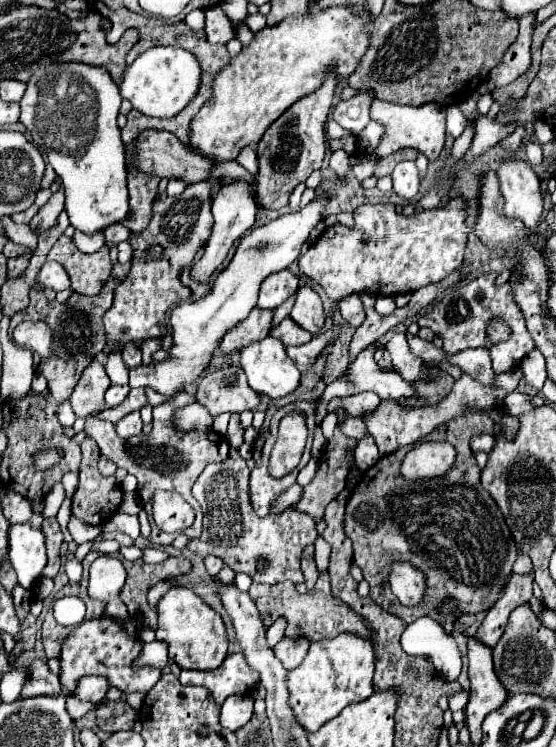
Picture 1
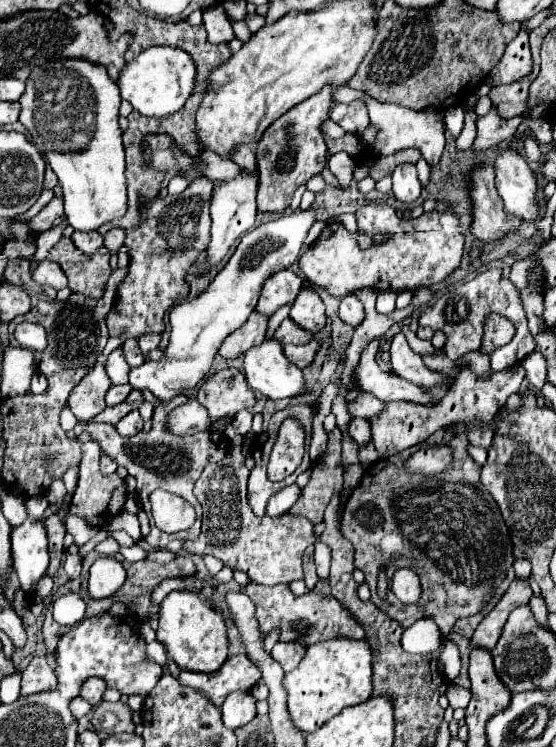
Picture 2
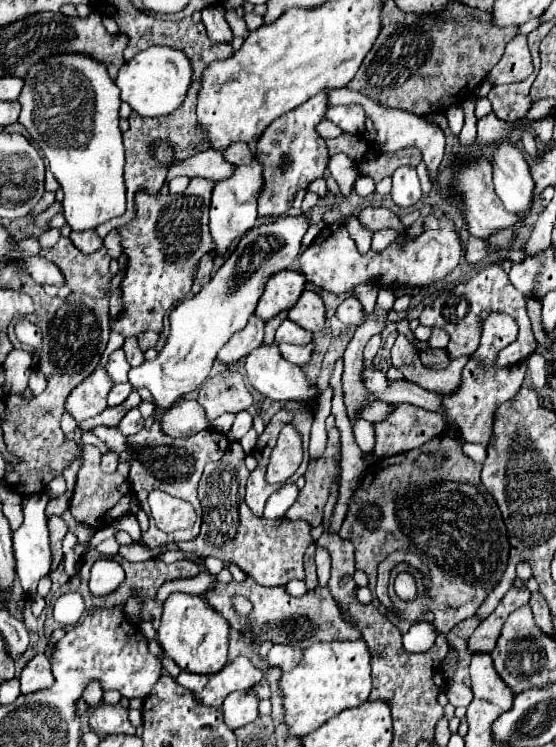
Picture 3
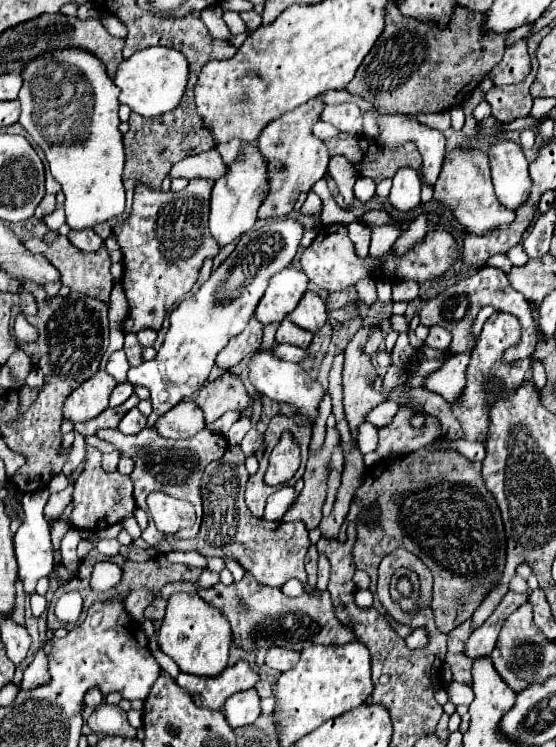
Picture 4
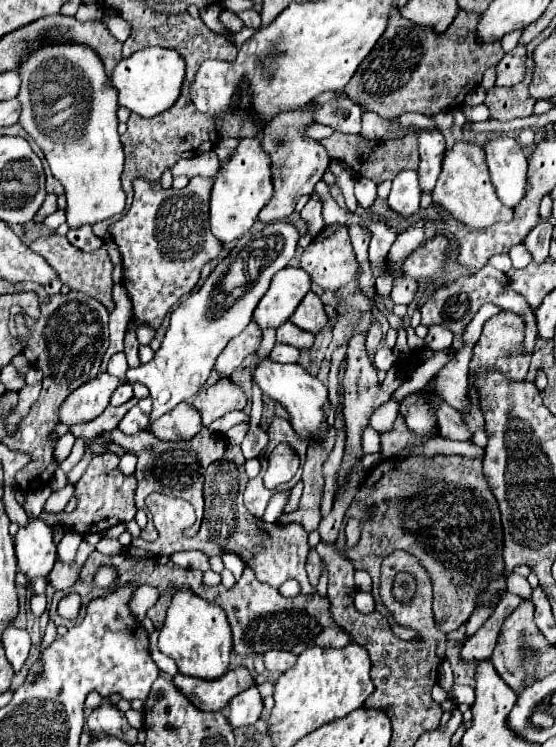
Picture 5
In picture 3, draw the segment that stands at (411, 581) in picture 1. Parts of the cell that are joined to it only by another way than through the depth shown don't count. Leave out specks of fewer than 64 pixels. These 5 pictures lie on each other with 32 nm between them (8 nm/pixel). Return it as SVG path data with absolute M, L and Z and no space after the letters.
M400 572L394 580L394 590L398 594L400 600L404 602L410 602L410 600L416 600L418 596L418 588L416 588L416 578L410 574L410 572Z

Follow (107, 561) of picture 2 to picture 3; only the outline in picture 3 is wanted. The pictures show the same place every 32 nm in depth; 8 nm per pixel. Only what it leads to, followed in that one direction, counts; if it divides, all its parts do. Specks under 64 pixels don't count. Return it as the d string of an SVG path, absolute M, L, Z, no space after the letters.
M98 558L90 572L90 592L106 596L124 582L124 568L112 558Z

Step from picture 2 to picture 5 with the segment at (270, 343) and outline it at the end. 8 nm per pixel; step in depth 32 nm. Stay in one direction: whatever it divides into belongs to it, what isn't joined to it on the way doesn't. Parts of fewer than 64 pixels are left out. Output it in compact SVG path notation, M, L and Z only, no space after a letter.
M264 356L258 360L254 372L252 372L252 382L258 384L258 388L270 396L272 400L280 402L282 406L286 406L286 410L290 412L290 420L292 426L302 434L302 436L310 436L316 438L316 434L320 432L320 436L326 436L326 420L322 414L322 406L328 398L328 388L314 376L310 376L300 364L282 364L282 362L274 362L270 356Z

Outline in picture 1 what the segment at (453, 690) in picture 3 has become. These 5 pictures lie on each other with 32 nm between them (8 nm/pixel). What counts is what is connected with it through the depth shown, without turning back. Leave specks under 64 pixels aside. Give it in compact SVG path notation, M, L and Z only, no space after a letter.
M463 690L460 693L454 694L454 696L449 697L449 709L452 712L463 710L469 700L469 691Z

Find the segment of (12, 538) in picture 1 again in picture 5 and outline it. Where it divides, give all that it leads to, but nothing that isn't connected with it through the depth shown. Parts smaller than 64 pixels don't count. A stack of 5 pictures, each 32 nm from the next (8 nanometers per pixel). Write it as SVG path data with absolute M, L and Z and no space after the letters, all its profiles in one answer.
M50 486L26 494L24 510L28 514L28 524L22 526L14 536L18 568L30 582L38 576L48 576L56 562L52 528L40 516L48 496L50 496Z

